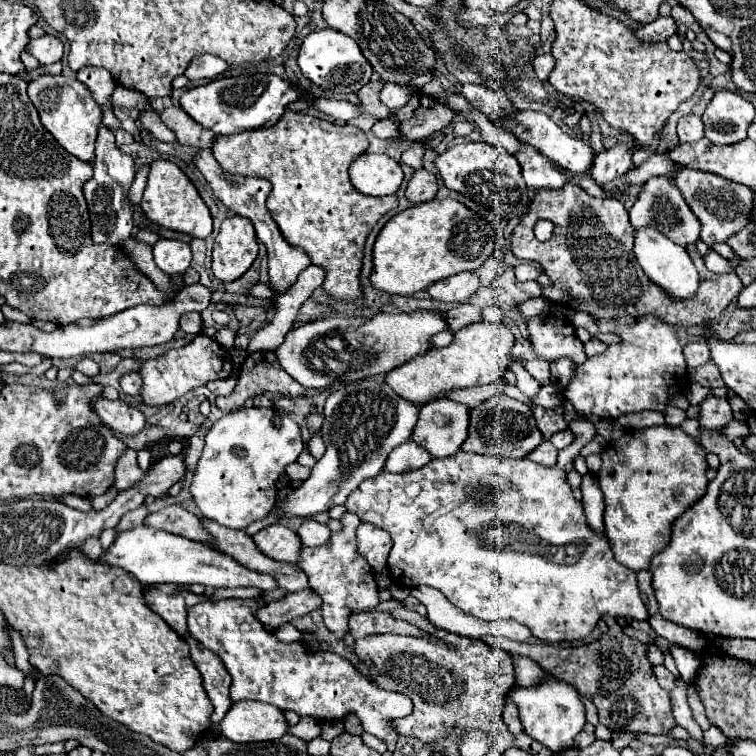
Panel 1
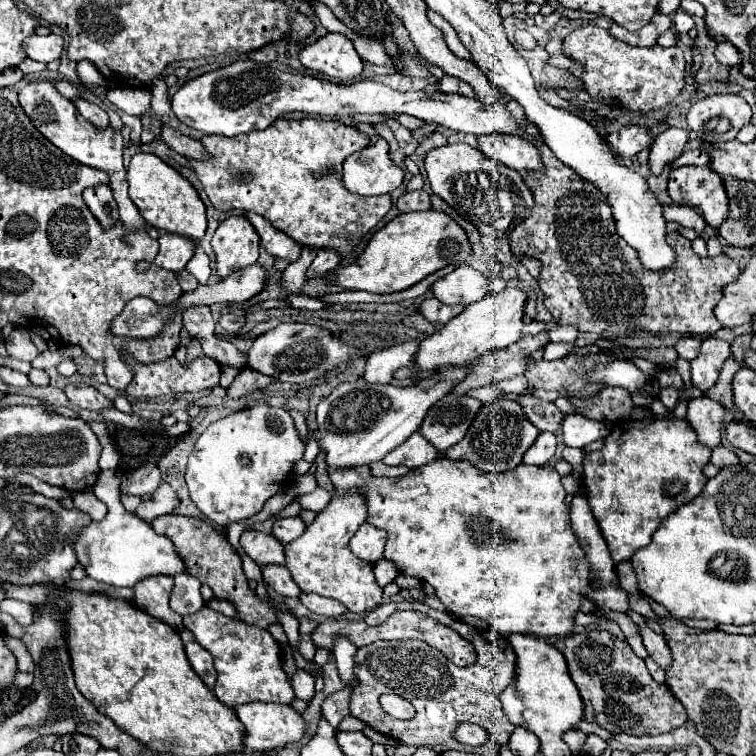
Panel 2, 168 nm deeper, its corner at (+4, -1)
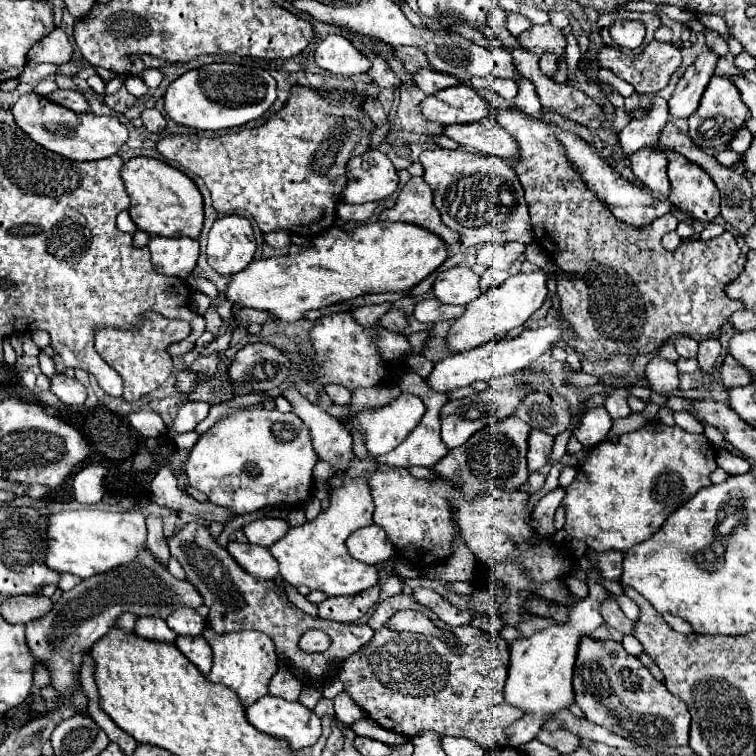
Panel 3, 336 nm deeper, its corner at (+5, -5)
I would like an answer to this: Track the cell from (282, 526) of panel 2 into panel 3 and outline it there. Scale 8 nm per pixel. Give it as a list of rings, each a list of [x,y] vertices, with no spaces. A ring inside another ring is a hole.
[[[263,517],[263,519],[257,519],[249,525],[245,525],[243,531],[245,531],[249,543],[269,547],[269,545],[273,545],[273,541],[279,541],[281,537],[285,537],[285,533],[289,531],[289,523],[285,519]]]

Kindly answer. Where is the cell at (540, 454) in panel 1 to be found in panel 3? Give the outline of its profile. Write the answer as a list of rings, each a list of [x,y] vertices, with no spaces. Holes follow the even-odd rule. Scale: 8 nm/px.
[[[531,431],[529,453],[527,453],[529,471],[537,471],[543,465],[547,465],[551,449],[553,449],[553,437],[549,437],[547,433],[541,433],[541,431]]]

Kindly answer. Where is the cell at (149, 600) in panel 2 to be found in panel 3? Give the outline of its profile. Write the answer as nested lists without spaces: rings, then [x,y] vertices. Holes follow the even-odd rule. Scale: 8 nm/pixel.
[[[149,515],[149,519],[147,519],[147,529],[149,529],[149,535],[147,535],[147,549],[153,553],[153,557],[155,557],[161,565],[167,565],[171,555],[169,555],[165,537],[163,537],[161,519],[159,519],[157,515]]]

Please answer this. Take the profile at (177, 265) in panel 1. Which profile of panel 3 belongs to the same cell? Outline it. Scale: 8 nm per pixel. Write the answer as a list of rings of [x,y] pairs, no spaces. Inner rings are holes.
[[[153,237],[149,241],[149,251],[157,273],[185,279],[197,267],[199,241],[189,237]]]

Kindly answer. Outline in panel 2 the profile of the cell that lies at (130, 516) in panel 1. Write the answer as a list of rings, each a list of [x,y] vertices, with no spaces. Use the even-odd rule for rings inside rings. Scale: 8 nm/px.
[[[160,483],[158,491],[152,493],[152,499],[142,501],[136,509],[136,515],[142,519],[156,519],[160,515],[168,515],[172,513],[176,507],[180,505],[180,499],[176,495],[176,491],[168,485],[168,483]]]

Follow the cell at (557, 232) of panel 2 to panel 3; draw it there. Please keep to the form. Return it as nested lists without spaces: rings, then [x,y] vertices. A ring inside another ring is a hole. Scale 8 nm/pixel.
[[[507,107],[497,109],[497,121],[519,141],[521,159],[515,165],[515,173],[525,189],[537,245],[561,269],[557,279],[557,297],[561,301],[559,321],[575,333],[575,341],[569,341],[569,345],[577,353],[585,355],[589,361],[601,359],[599,355],[605,359],[613,353],[647,355],[673,335],[699,335],[695,339],[705,339],[719,331],[729,321],[731,313],[743,309],[739,301],[729,299],[723,291],[729,281],[739,277],[747,261],[729,231],[711,241],[683,239],[675,251],[667,251],[661,245],[661,237],[677,225],[677,219],[671,213],[655,219],[643,231],[625,229],[625,225],[617,223],[617,219],[611,217],[611,211],[577,177],[571,163],[565,159],[563,149],[549,137],[547,127],[539,119],[525,117],[523,111]]]

